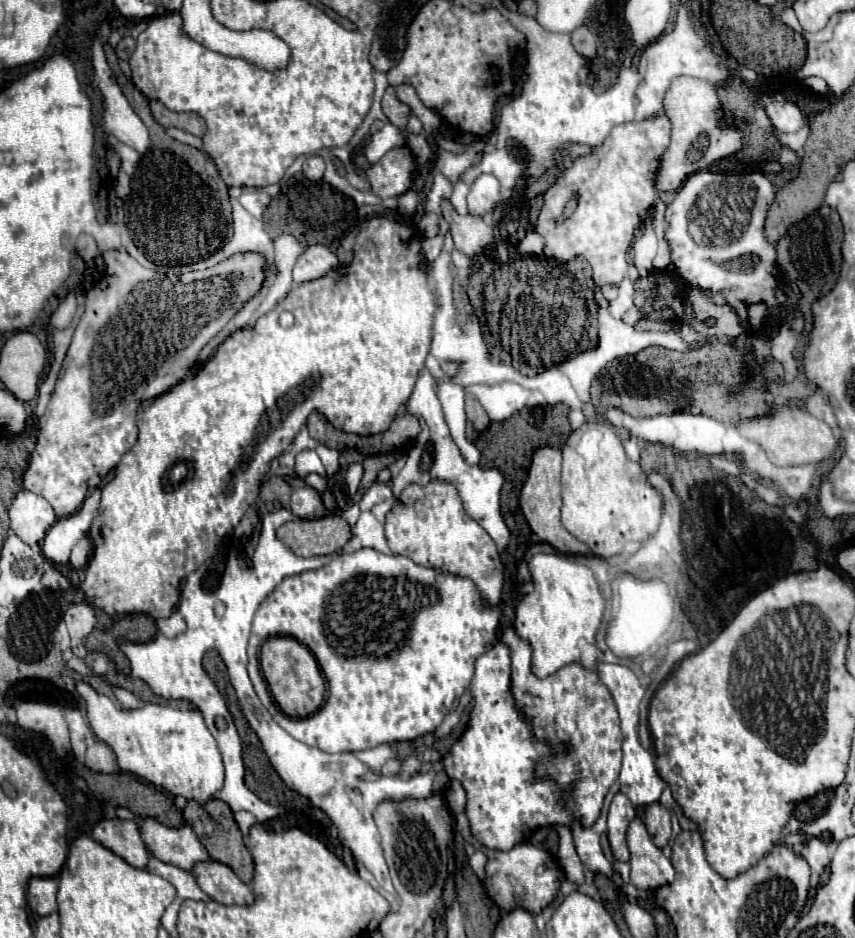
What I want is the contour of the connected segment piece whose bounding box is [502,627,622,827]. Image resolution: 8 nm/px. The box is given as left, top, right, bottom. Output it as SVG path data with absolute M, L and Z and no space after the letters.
M512 627L502 633L502 643L512 649L512 695L516 707L522 711L532 727L532 737L556 747L556 753L546 755L534 767L536 779L554 779L556 787L564 793L566 809L574 817L574 823L592 827L600 817L604 797L610 785L618 777L622 759L622 735L618 725L616 705L602 685L596 671L582 665L562 667L558 673L538 679L530 671L530 647L522 641Z

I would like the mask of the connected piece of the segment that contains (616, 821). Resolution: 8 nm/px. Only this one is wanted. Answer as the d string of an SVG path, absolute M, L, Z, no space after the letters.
M616 793L608 811L608 839L610 839L612 853L618 861L630 859L626 847L626 829L634 817L636 817L636 809L630 803L630 799L626 799L626 795L622 793Z

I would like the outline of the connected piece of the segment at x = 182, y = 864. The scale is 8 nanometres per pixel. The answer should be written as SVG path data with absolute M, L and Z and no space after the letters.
M136 819L142 827L142 839L146 847L164 863L170 863L186 873L194 871L194 863L210 861L208 851L202 847L194 831L186 825L182 829L166 827L156 819Z

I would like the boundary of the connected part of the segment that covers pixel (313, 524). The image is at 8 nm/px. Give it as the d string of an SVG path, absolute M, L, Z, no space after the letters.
M340 515L294 519L278 529L278 539L302 557L330 555L352 539L352 527Z

